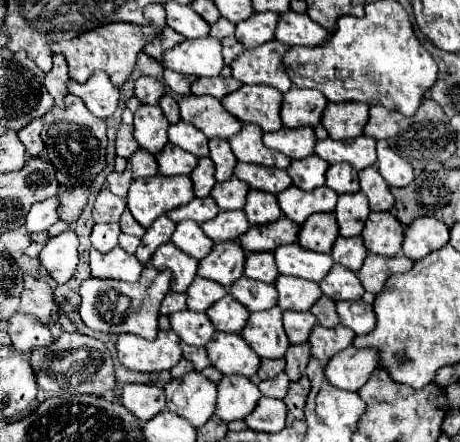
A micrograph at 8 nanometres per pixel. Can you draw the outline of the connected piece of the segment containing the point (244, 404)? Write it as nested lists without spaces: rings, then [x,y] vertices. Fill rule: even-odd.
[[[237,374],[223,376],[217,388],[219,388],[219,394],[217,394],[215,414],[225,422],[245,418],[261,398],[257,384]]]

